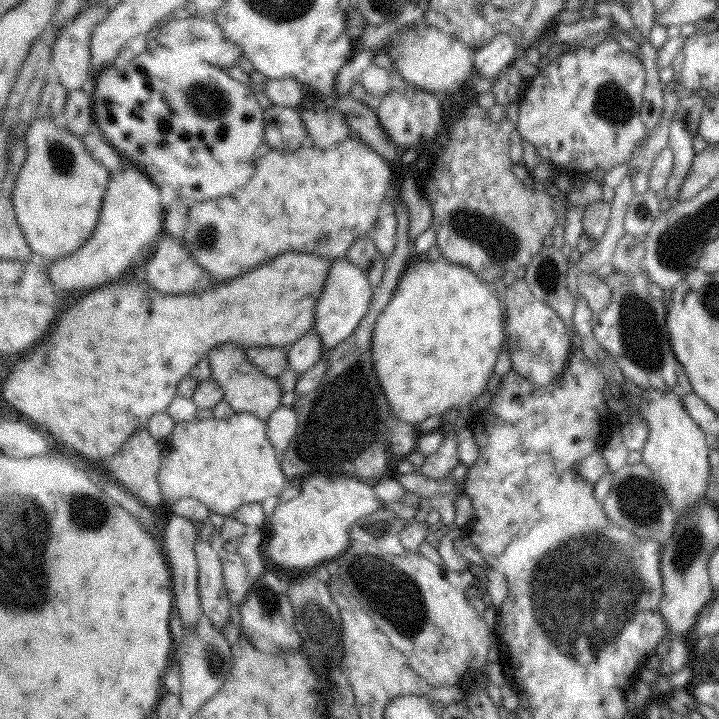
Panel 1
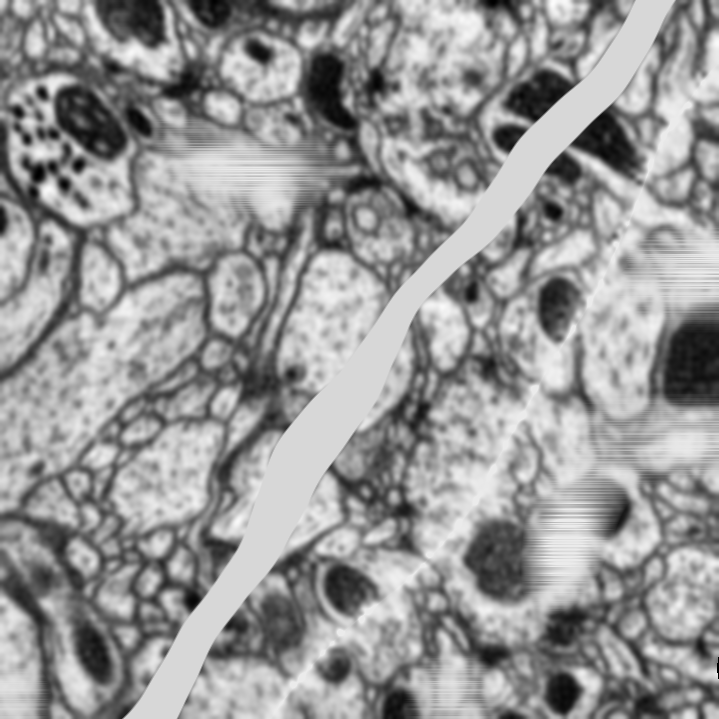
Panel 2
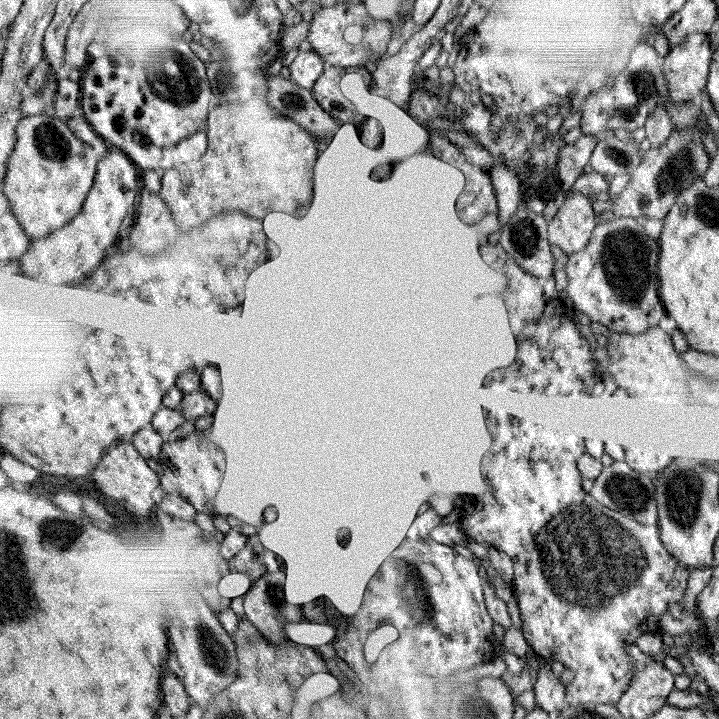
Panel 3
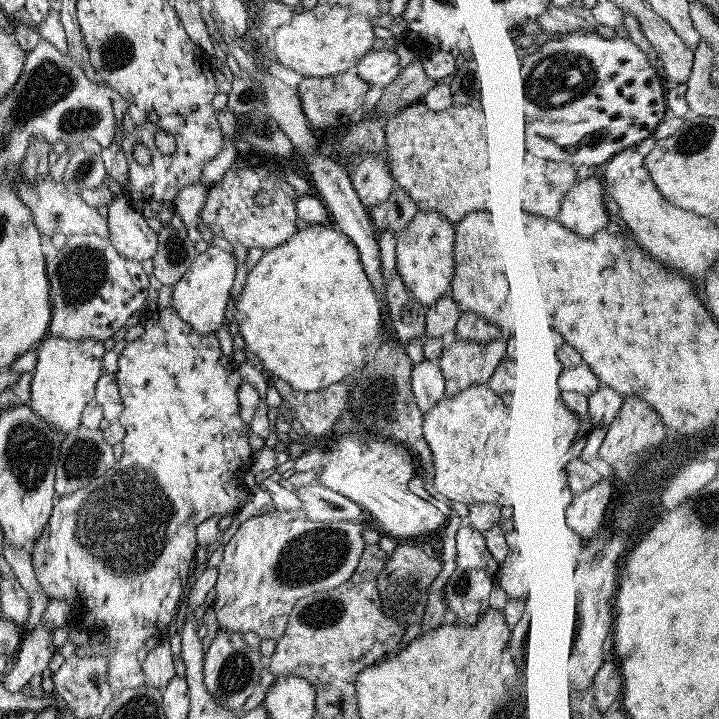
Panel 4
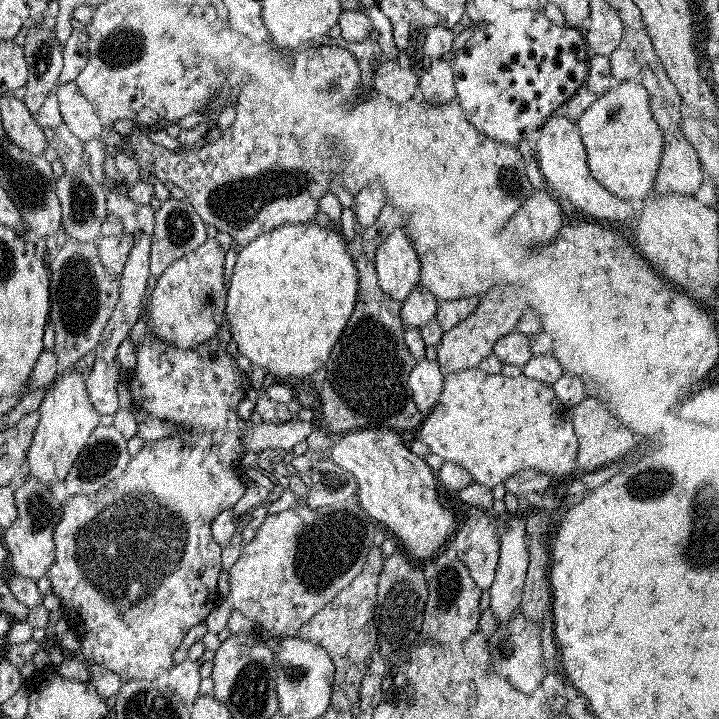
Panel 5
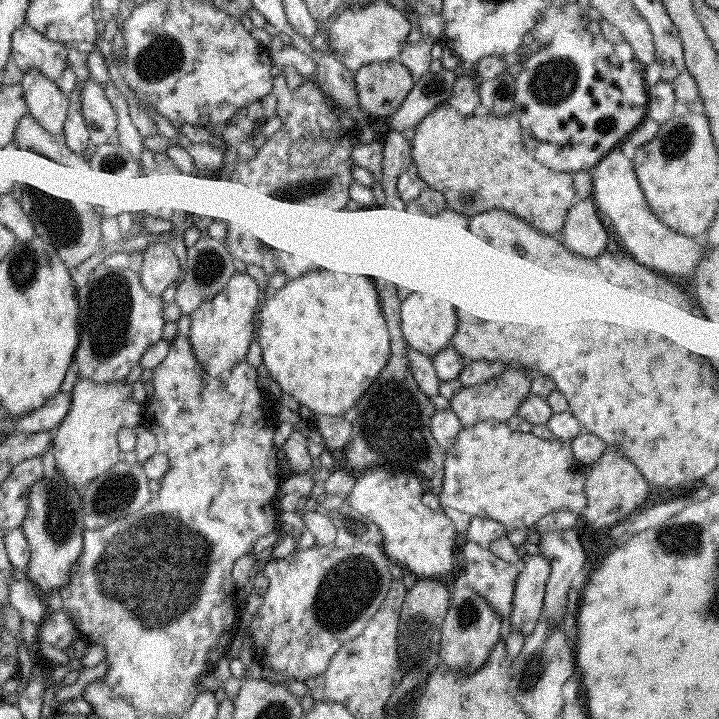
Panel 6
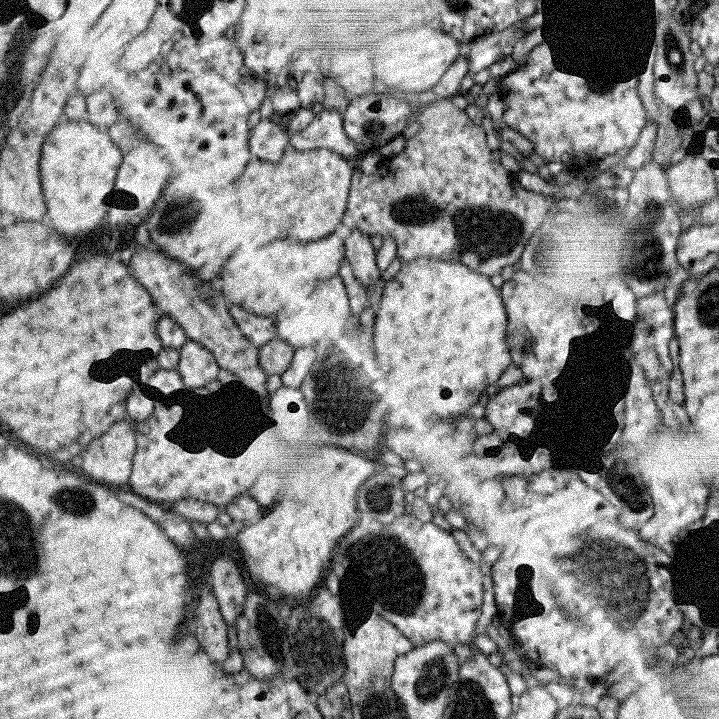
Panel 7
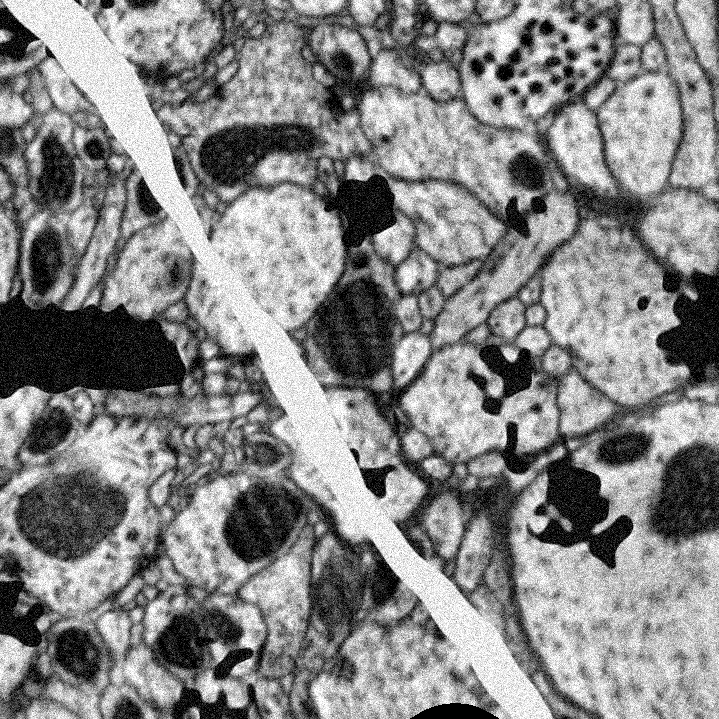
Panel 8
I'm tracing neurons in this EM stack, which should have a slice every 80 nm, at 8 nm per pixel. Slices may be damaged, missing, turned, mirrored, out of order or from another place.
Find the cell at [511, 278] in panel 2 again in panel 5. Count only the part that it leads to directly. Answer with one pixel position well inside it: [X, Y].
[114, 251]

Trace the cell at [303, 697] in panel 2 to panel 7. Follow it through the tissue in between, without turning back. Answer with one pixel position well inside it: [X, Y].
[370, 644]

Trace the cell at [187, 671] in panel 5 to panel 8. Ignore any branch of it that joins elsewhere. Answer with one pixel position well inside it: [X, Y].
[113, 626]

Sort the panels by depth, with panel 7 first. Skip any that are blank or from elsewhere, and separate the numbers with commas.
7, 8, 5, 1, 6, 3, 4, 2

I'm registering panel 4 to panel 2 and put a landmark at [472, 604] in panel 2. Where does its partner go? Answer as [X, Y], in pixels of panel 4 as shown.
[170, 563]

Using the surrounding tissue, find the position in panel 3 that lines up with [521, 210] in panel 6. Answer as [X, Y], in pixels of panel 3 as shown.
[217, 214]

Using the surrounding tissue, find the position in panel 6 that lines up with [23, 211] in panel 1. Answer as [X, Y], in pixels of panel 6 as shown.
[708, 193]

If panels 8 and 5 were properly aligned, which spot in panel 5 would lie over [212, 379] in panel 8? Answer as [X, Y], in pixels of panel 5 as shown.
[262, 408]

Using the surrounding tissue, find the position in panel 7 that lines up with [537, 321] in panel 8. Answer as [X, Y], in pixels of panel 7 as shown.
[164, 365]

